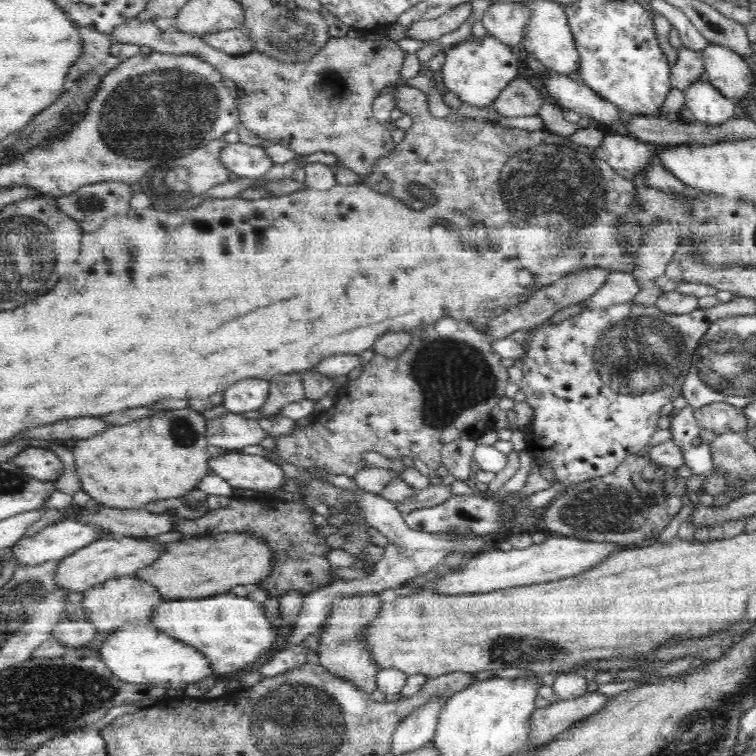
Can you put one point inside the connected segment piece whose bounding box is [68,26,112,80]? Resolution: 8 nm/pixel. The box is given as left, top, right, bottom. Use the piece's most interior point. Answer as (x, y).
(96, 45)

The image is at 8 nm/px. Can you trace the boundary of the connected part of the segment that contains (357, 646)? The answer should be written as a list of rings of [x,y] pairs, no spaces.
[[[370,592],[370,594],[334,600],[332,611],[324,620],[324,626],[322,626],[324,630],[318,640],[321,642],[321,657],[318,658],[318,664],[328,672],[335,674],[336,677],[351,682],[356,688],[368,694],[377,689],[376,673],[380,668],[356,635],[378,614],[381,606],[381,597],[378,594],[378,592]]]

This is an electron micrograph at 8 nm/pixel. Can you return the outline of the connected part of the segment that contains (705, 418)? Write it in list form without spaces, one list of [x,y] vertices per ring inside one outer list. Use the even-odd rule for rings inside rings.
[[[712,402],[695,409],[695,422],[702,430],[720,434],[729,431],[746,433],[749,419],[743,416],[740,408],[725,402]]]

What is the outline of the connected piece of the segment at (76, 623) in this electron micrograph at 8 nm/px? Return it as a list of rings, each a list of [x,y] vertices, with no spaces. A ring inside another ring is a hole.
[[[86,616],[77,620],[70,617],[70,620],[62,618],[62,622],[55,623],[50,637],[55,638],[62,646],[78,648],[94,640],[97,633]]]

